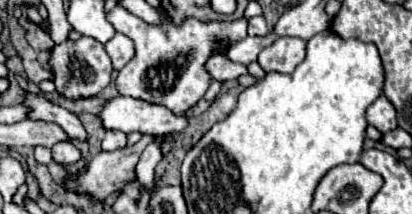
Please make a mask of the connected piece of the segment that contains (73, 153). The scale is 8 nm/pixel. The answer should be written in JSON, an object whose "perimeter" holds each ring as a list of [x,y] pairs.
{"perimeter":[[[62,141],[52,147],[52,157],[54,157],[54,161],[58,161],[62,165],[70,165],[80,159],[80,151],[70,141]]]}

